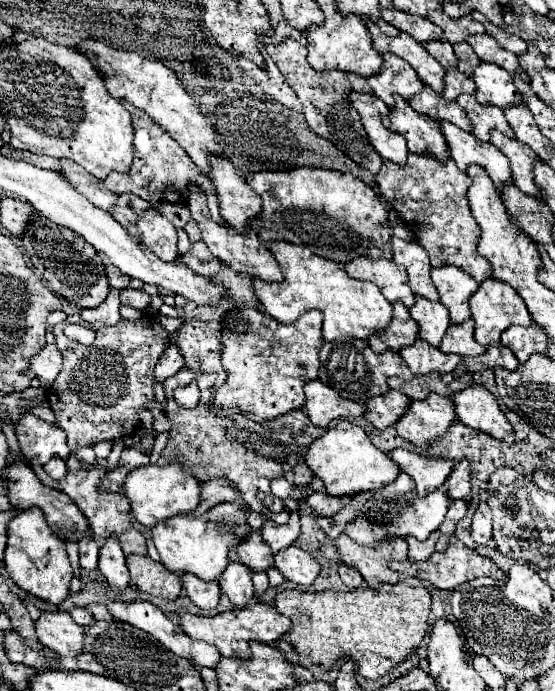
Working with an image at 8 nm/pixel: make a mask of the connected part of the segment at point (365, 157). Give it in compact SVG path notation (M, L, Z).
M286 38L280 44L266 44L264 48L270 54L270 58L276 62L280 72L284 74L290 88L300 98L300 102L304 106L304 116L306 116L308 126L318 136L322 136L322 138L330 140L332 144L336 144L356 164L360 164L360 166L368 168L372 174L376 174L380 170L380 166L382 166L382 158L372 148L372 144L368 142L368 136L366 136L366 132L362 128L362 122L360 122L360 116L358 116L356 108L348 102L350 82L348 82L346 74L340 72L340 70L316 72L306 60L306 46L302 42L298 42L298 40L294 40L294 38Z

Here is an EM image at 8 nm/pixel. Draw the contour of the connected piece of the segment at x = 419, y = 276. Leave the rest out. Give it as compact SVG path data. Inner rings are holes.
M394 236L392 254L394 254L394 262L408 272L412 292L436 302L438 292L430 280L430 260L428 260L428 254L424 252L424 248L416 242L406 242L406 240L400 240Z

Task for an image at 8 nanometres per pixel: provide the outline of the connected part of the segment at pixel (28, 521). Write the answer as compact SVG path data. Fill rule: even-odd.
M40 508L22 510L8 522L8 542L6 542L6 552L4 552L4 566L10 578L20 588L24 588L26 592L42 600L60 604L68 596L70 580L72 580L72 564L66 554L66 542L60 540L60 536L54 536Z

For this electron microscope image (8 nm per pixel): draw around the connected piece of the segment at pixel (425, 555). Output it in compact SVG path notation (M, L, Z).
M436 530L436 532L432 532L424 542L416 540L414 536L408 536L408 538L406 538L406 540L408 540L408 546L410 546L410 550L408 550L408 558L410 558L410 560L414 560L414 562L428 560L428 558L434 554L434 546L436 546L438 534L440 534L438 530Z

